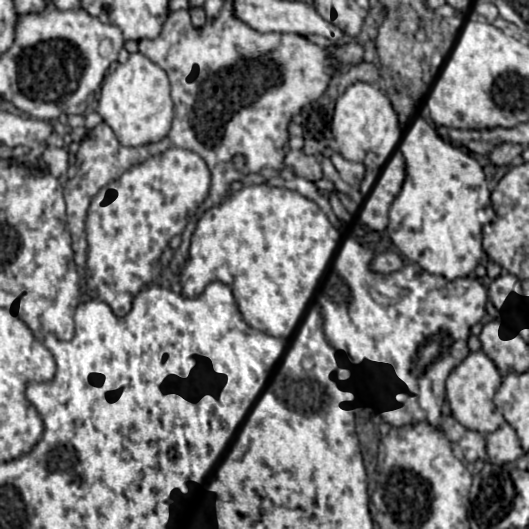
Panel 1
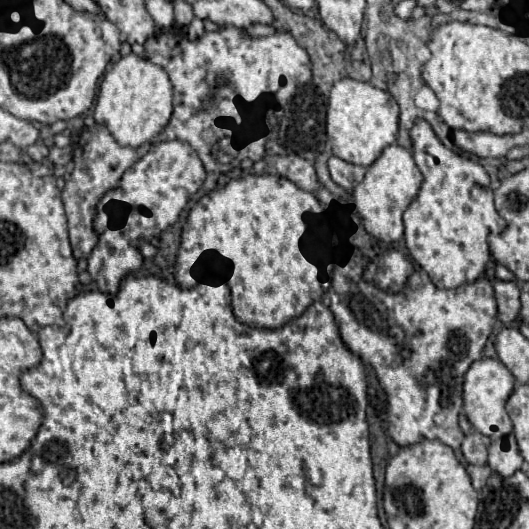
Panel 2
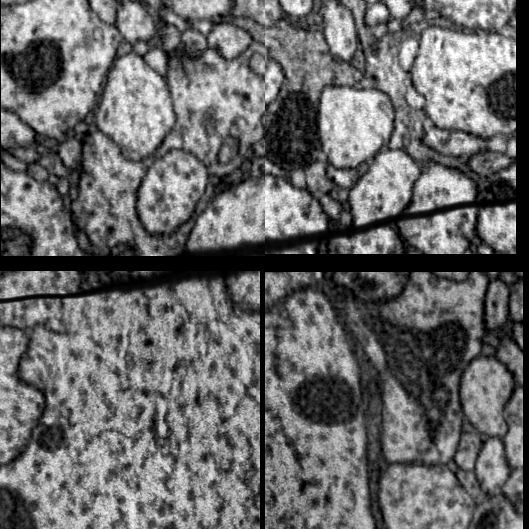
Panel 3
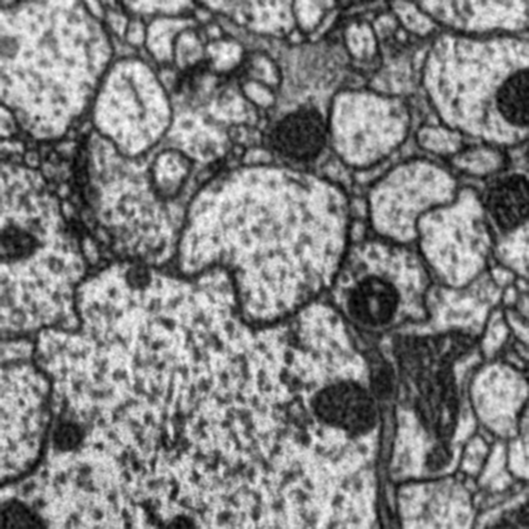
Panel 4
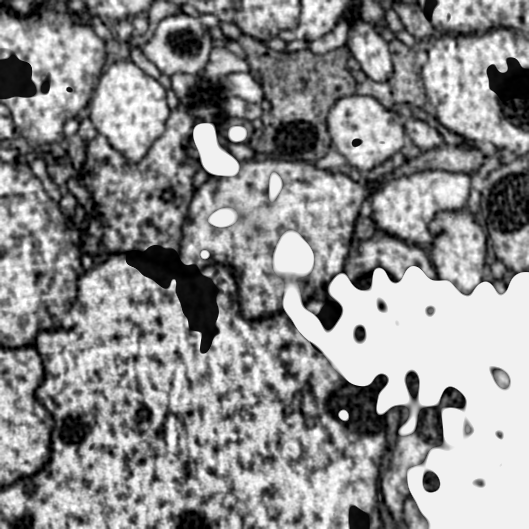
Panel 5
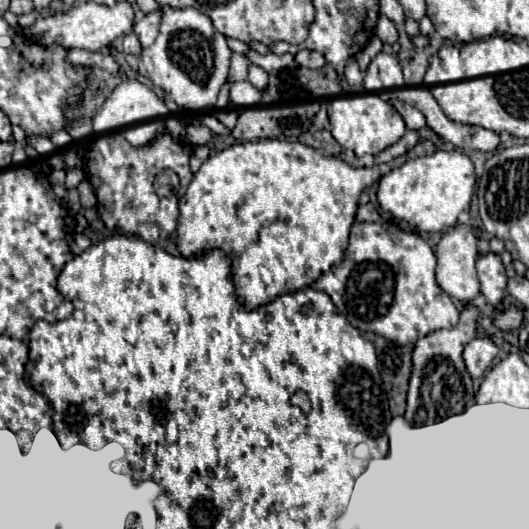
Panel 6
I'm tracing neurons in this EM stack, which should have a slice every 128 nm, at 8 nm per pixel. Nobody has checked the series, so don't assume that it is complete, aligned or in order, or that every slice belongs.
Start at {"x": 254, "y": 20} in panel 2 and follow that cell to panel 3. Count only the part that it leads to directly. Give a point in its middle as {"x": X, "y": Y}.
{"x": 194, "y": 3}

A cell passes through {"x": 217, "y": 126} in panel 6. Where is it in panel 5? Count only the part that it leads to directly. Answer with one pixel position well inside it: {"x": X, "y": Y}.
{"x": 241, "y": 153}

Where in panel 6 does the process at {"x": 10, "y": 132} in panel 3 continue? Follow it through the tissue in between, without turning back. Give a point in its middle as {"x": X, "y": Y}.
{"x": 0, "y": 126}

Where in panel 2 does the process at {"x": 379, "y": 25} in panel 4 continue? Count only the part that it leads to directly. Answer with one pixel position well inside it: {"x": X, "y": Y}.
{"x": 404, "y": 9}

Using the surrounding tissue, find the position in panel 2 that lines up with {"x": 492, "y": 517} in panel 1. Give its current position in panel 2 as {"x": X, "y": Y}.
{"x": 497, "y": 519}

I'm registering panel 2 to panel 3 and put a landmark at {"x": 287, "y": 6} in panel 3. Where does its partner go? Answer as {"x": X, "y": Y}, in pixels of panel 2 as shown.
{"x": 299, "y": 9}

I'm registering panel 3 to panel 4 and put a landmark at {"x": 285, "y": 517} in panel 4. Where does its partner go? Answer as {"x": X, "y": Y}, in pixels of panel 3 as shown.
{"x": 277, "y": 514}

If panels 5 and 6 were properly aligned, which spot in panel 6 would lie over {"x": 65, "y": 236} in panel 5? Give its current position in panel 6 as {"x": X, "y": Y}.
{"x": 62, "y": 223}

